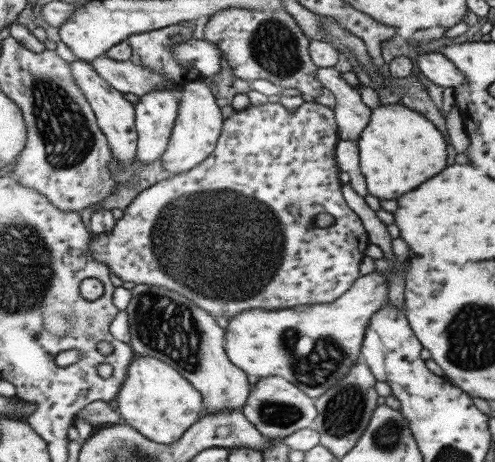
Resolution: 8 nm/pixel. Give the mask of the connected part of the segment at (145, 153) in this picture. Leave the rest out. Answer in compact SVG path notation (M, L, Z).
M155 90L136 103L138 157L150 165L161 160L180 114L182 90Z

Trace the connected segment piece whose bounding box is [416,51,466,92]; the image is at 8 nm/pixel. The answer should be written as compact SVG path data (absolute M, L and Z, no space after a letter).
M439 51L422 52L417 55L417 68L421 74L447 92L466 82L466 76Z

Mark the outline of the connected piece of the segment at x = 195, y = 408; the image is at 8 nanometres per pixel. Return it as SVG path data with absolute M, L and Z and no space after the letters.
M136 355L128 370L127 380L116 398L116 409L127 425L155 442L171 444L181 439L188 428L201 419L201 410L204 408L202 392L173 365L151 356Z

